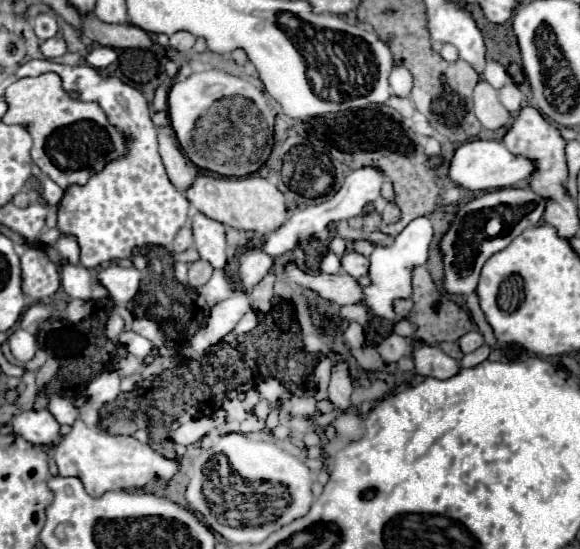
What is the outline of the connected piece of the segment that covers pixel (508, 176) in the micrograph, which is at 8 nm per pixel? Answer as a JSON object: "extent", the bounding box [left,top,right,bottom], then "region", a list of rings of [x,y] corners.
{"extent":[449,140,537,192],"region":[[[471,140],[465,142],[457,148],[453,160],[451,160],[451,168],[449,168],[449,176],[453,182],[457,182],[459,186],[479,192],[479,190],[497,190],[497,188],[509,188],[521,180],[529,180],[531,174],[535,174],[537,166],[533,160],[511,154],[507,150],[507,146],[503,146],[503,142],[497,140]]]}

